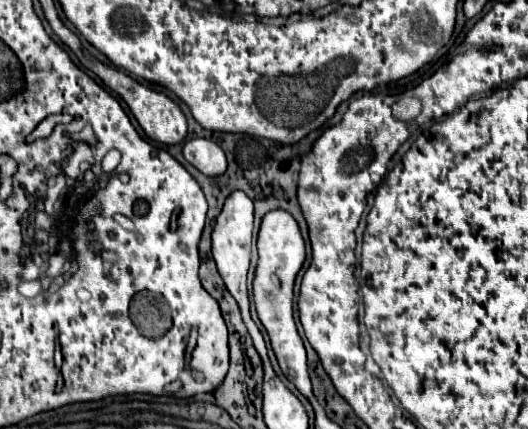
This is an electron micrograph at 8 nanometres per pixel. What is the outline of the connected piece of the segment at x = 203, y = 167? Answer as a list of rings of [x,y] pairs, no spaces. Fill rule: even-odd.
[[[208,139],[188,141],[184,145],[184,159],[208,177],[218,177],[226,171],[224,151],[214,141],[208,141]]]

